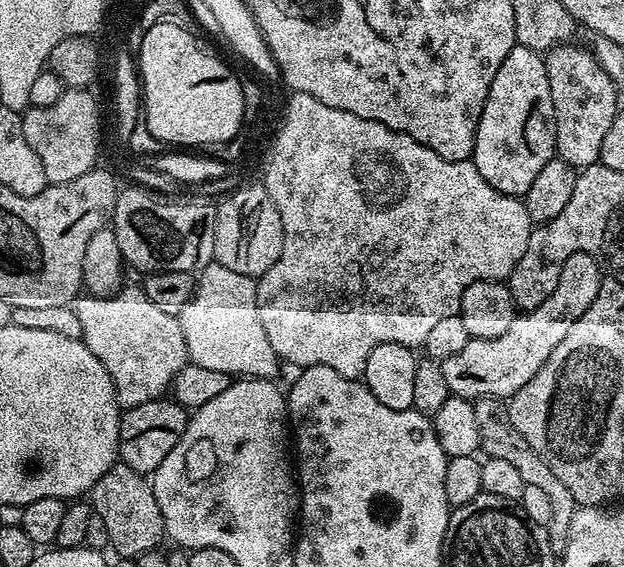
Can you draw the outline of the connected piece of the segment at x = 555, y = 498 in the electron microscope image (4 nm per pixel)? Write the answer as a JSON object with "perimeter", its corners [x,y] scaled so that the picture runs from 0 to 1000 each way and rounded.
{"perimeter":[[[771,698],[768,705],[760,707],[763,723],[763,753],[769,758],[769,780],[772,781],[771,795],[779,804],[788,808],[808,808],[808,815],[817,817],[833,834],[833,843],[846,857],[861,857],[864,864],[878,877],[878,885],[885,891],[885,914],[875,922],[873,935],[881,944],[881,961],[889,970],[899,970],[907,965],[907,951],[917,928],[920,901],[928,896],[928,889],[917,878],[917,864],[885,836],[885,822],[833,772],[833,758],[821,751],[816,718],[796,698]]]}

